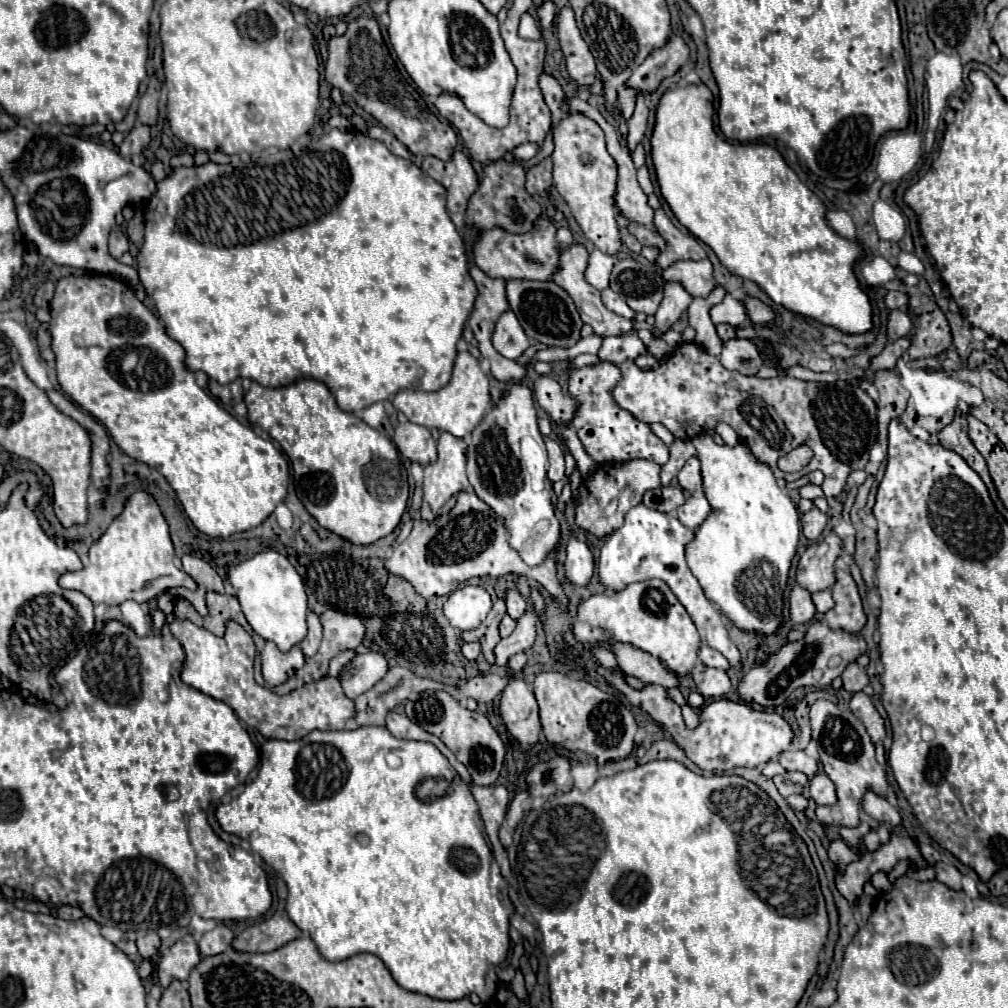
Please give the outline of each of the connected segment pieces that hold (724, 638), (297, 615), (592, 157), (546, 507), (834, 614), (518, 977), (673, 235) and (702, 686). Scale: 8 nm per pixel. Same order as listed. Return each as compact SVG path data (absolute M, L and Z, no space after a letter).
M640 504L638 508L632 508L628 512L624 526L614 530L610 534L610 538L604 540L604 546L600 550L600 560L598 560L600 582L610 590L620 592L632 582L646 582L652 578L664 580L670 586L670 590L674 592L674 596L680 600L680 604L688 610L692 622L696 624L696 628L700 630L700 634L708 642L708 646L722 652L728 658L728 662L732 666L736 666L740 662L740 652L734 646L734 642L730 640L726 624L722 622L720 614L702 596L702 588L698 588L698 580L694 580L694 576L686 564L686 546L692 540L694 540L694 532L690 528L682 526L682 522L674 514L650 510L644 504Z
M274 550L258 552L254 558L230 568L228 580L236 590L236 598L248 624L264 640L272 640L282 652L288 652L292 646L300 644L306 638L308 596L300 574L286 556Z
M568 114L554 124L554 186L568 204L584 236L604 254L618 256L622 250L620 228L616 224L616 180L618 166L606 150L602 128L584 114Z
M514 384L510 392L494 406L482 424L472 432L468 446L468 480L476 490L476 496L484 500L498 516L502 516L504 526L508 530L510 546L520 554L520 558L528 566L538 566L546 560L550 552L556 552L556 544L560 540L560 522L554 516L554 508L550 502L550 494L544 490L546 486L546 446L542 434L536 424L536 408L532 392L524 384Z
M836 570L836 584L832 588L832 594L836 606L834 610L824 614L824 622L832 630L844 630L850 634L860 632L866 624L866 612L862 608L858 586L848 572Z
M518 969L514 978L510 982L510 987L514 994L522 1001L529 1001L529 996L525 987L524 977Z
M662 208L656 210L654 222L656 222L658 234L666 240L666 248L660 252L660 258L656 260L658 268L668 268L678 260L704 260L706 258L706 252L700 246L698 238L694 238L692 234L680 232Z
M698 662L696 668L692 670L692 680L704 698L718 700L732 690L732 684L730 684L730 678L726 672L716 670L716 668L708 668L702 662Z

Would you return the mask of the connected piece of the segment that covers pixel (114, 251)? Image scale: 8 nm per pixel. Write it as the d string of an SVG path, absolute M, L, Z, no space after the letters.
M114 228L112 232L110 232L110 254L114 256L114 258L120 258L124 252L128 252L128 246L130 246L130 242L128 242L128 238L120 232L120 228Z

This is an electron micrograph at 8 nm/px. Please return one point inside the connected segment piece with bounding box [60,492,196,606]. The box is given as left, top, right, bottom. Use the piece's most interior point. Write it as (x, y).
(133, 560)

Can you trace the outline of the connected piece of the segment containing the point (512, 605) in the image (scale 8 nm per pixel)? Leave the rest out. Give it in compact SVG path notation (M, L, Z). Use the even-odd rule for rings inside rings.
M506 590L504 602L506 602L508 616L514 620L518 620L518 616L522 616L522 612L526 612L526 600L522 598L522 594L518 590Z

